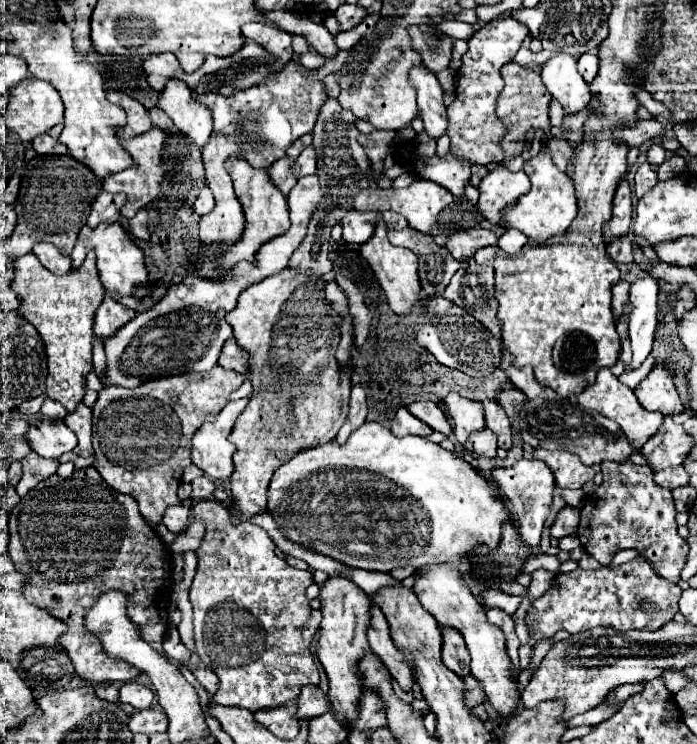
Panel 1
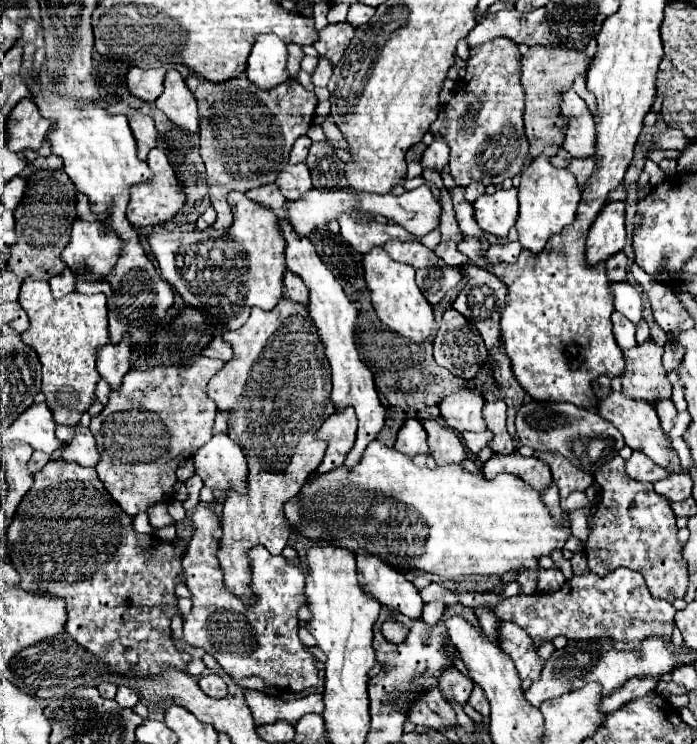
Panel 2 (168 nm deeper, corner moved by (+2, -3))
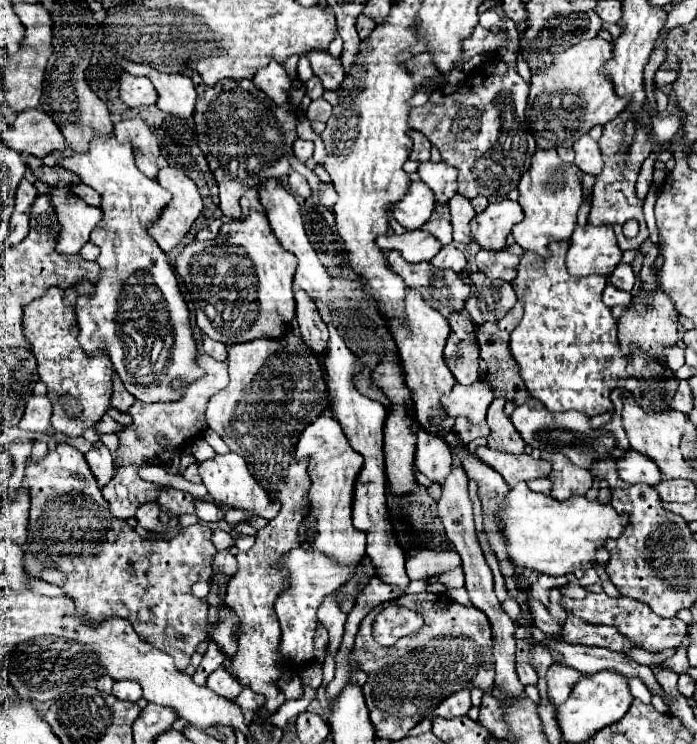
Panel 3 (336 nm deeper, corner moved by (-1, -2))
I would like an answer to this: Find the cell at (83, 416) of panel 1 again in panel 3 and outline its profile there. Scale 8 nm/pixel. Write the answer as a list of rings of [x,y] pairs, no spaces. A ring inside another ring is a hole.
[[[93,443],[93,449],[89,453],[85,453],[85,459],[89,463],[89,469],[93,471],[97,483],[101,487],[105,487],[105,483],[109,483],[109,479],[113,477],[113,457],[111,457],[111,451],[101,443]]]

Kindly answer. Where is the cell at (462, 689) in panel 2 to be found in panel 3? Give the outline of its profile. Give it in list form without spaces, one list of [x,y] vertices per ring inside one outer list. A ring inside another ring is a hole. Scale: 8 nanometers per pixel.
[[[457,691],[457,693],[449,695],[447,699],[443,699],[443,701],[437,705],[435,715],[437,715],[437,717],[451,719],[451,717],[467,715],[469,709],[471,709],[471,697],[469,697],[469,691]]]

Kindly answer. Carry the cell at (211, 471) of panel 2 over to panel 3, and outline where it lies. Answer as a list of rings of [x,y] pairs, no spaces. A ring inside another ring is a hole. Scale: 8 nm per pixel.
[[[233,451],[227,455],[215,455],[213,459],[199,463],[199,475],[215,503],[223,503],[229,507],[241,507],[241,509],[247,509],[265,519],[271,519],[279,511],[279,505],[269,499],[269,495],[257,485],[257,481],[249,473],[245,459]]]

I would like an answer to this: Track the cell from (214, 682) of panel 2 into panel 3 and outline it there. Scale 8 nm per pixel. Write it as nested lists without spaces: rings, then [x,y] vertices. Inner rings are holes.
[[[217,669],[213,671],[209,677],[207,677],[207,683],[205,683],[213,693],[225,697],[225,699],[235,699],[239,693],[241,693],[241,683],[231,677],[225,669]]]

